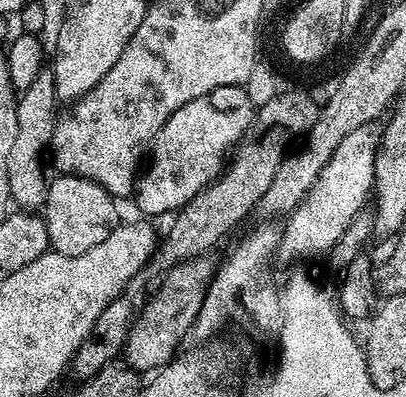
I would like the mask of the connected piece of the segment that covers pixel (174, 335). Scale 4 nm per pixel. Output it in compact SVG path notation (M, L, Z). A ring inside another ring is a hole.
M207 253L197 255L183 263L177 263L171 271L167 271L157 284L156 290L147 298L126 338L124 362L139 373L157 372L179 354L178 346L194 329L200 309L206 300L206 292L210 289L216 272L216 259Z

